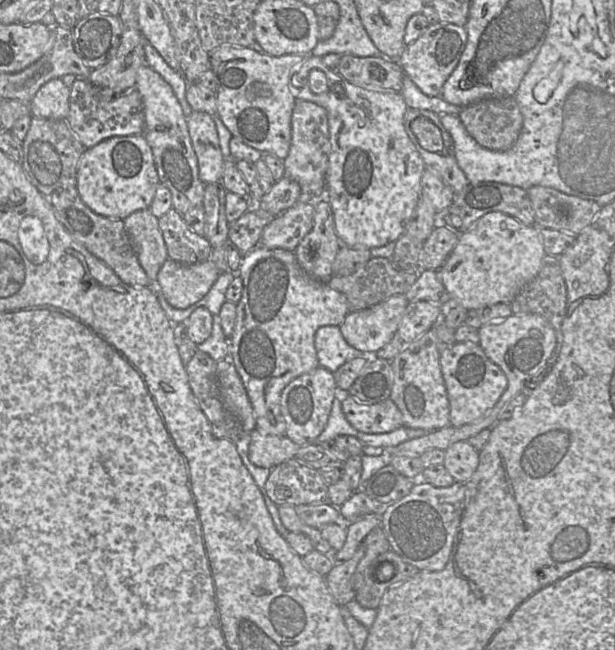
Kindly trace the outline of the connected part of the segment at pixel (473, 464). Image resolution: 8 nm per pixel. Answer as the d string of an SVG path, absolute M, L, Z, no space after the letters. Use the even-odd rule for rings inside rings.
M459 441L445 450L443 465L457 483L466 483L479 464L479 451L467 441Z

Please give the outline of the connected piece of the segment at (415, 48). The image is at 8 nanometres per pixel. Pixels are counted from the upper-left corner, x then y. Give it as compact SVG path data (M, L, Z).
M432 23L413 43L406 46L397 62L404 75L408 76L425 94L441 97L442 89L457 67L467 44L465 26L452 23Z

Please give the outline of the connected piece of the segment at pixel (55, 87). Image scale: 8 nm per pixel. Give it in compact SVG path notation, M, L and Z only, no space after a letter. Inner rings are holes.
M59 78L45 83L30 102L30 115L36 118L64 120L69 113L70 87Z

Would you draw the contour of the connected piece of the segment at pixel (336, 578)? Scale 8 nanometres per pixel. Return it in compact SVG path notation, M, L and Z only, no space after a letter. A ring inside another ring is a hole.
M360 545L351 559L337 562L325 576L330 593L339 606L345 606L355 598L352 577L364 554L365 547Z

